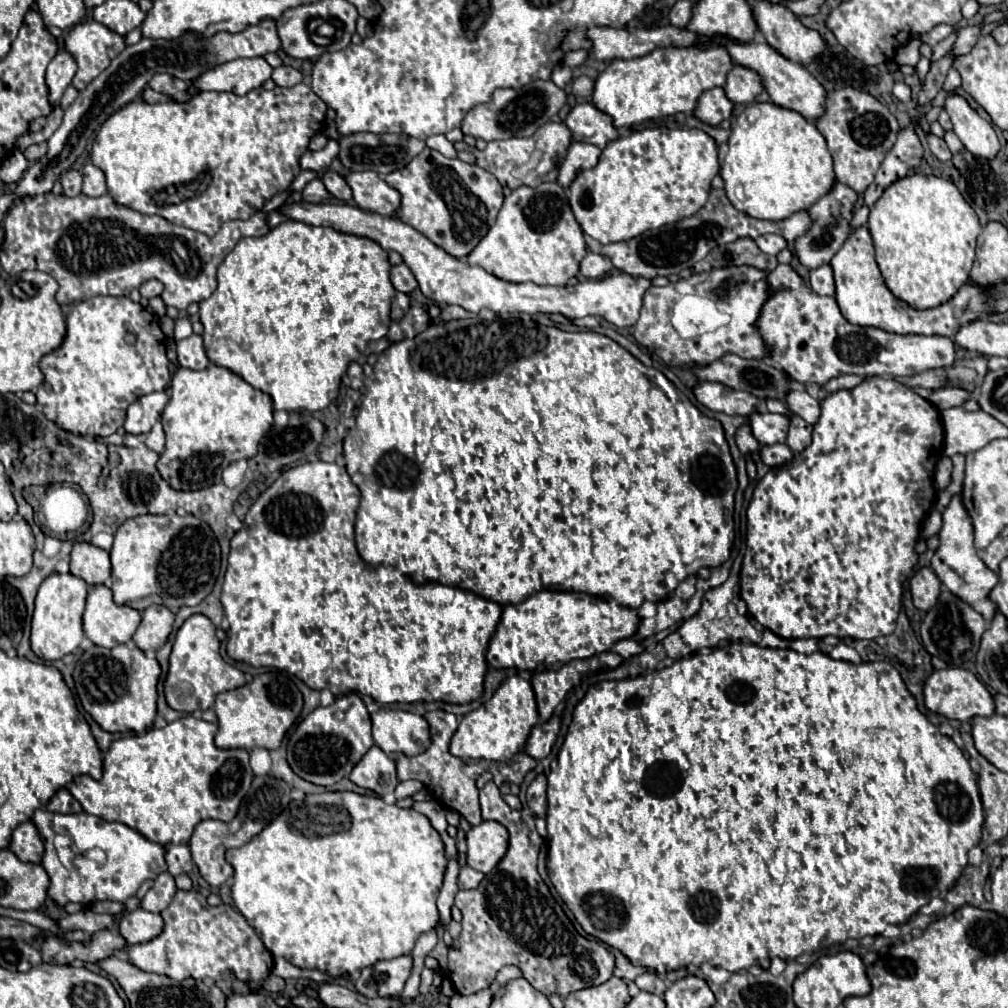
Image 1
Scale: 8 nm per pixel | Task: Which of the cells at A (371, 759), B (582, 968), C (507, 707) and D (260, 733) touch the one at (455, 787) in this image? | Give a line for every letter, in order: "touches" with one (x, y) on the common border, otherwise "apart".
A: touches (395, 767)
B: touches (479, 805)
C: touches (450, 741)
D: apart

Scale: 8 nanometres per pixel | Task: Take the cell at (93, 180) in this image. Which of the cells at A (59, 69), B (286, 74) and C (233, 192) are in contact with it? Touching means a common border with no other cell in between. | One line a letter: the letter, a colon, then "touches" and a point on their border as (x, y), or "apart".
A: apart
B: apart
C: touches (102, 172)

